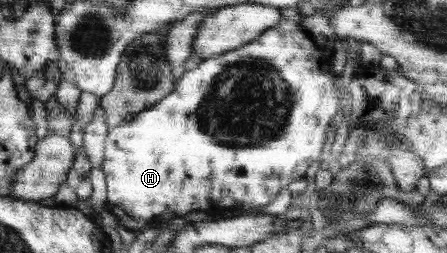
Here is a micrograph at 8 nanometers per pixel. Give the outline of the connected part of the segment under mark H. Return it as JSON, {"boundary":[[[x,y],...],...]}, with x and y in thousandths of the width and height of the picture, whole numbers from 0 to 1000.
{"boundary":[[[631,63],[617,103],[597,111],[582,142],[546,182],[454,233],[443,269],[416,281],[396,316],[391,352],[349,415],[286,466],[273,494],[260,494],[260,506],[244,506],[237,565],[233,565],[233,640],[224,668],[233,676],[237,700],[242,783],[237,818],[260,858],[266,897],[311,921],[324,901],[349,897],[351,874],[367,842],[385,842],[403,858],[427,838],[459,838],[477,858],[479,838],[492,838],[506,822],[586,822],[609,802],[635,739],[682,700],[689,660],[720,613],[734,506],[743,466],[756,443],[756,379],[747,340],[747,304],[754,296],[738,261],[738,241],[743,241],[738,194],[709,178],[678,107]]]}

